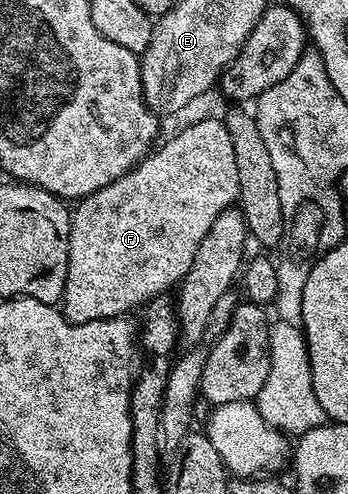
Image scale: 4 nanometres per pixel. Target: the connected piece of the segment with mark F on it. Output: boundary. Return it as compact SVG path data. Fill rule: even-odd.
M223 119L200 120L158 148L149 151L122 178L85 196L71 213L62 311L72 324L123 317L143 300L154 299L171 284L172 287L179 285L190 270L190 262L194 262L194 254L198 254L198 246L202 238L206 238L206 230L210 230L214 218L237 203L240 188L238 167L234 162L234 142L230 142L230 130Z

